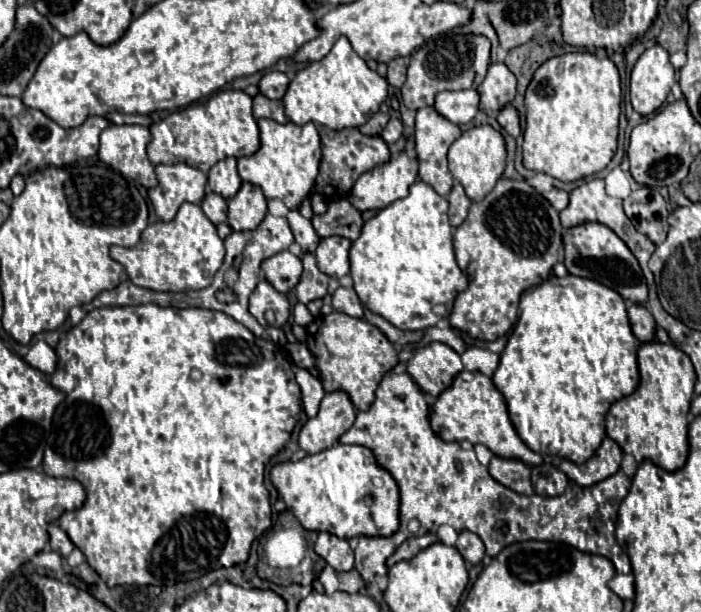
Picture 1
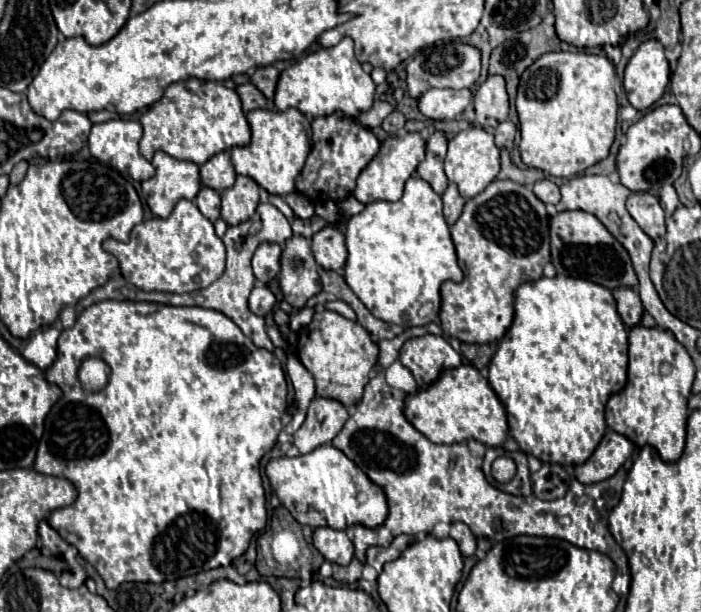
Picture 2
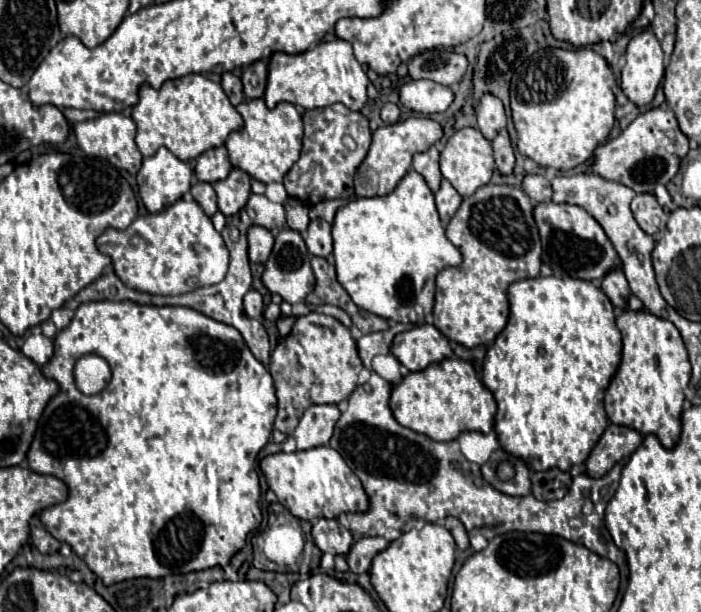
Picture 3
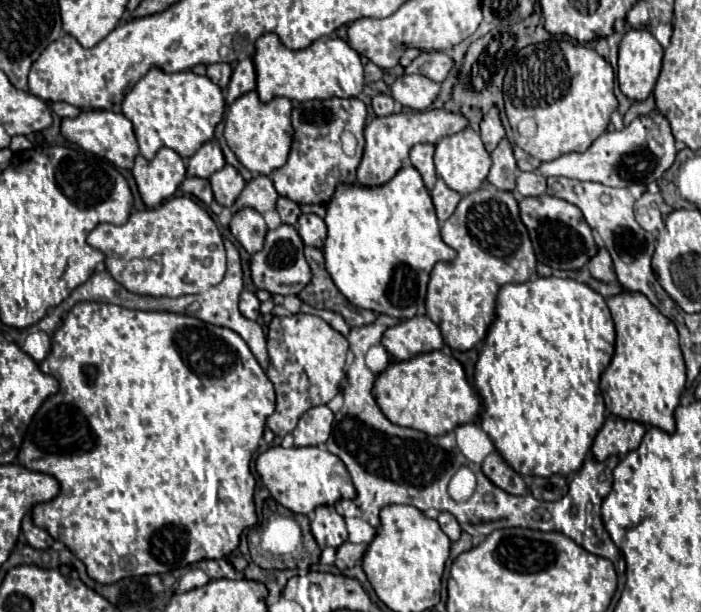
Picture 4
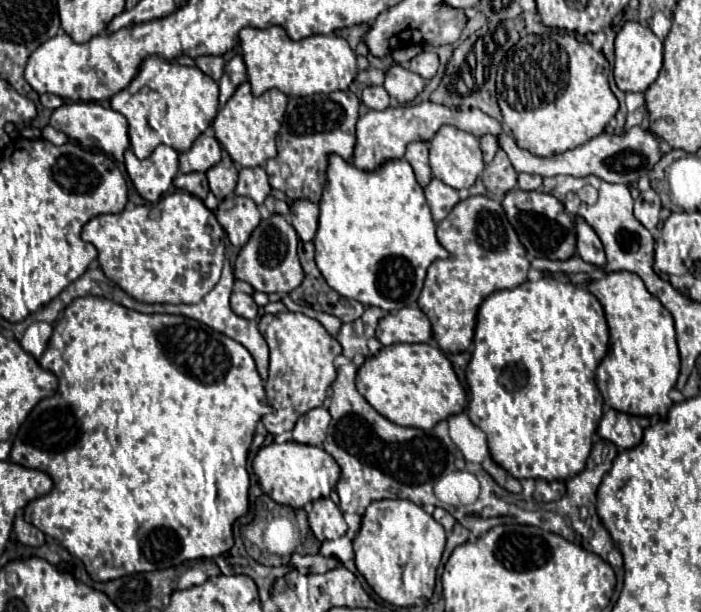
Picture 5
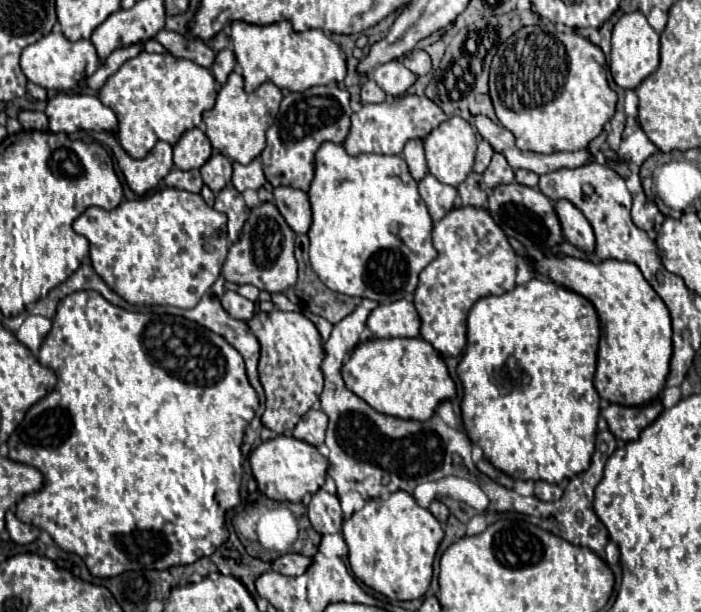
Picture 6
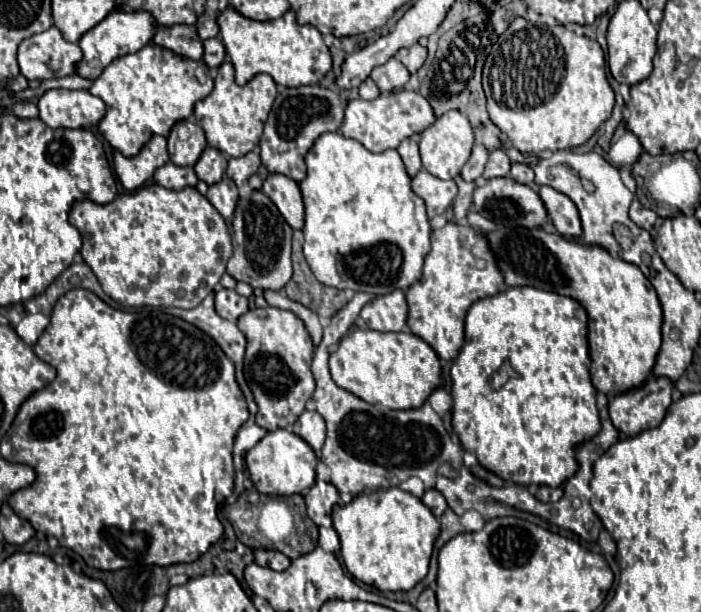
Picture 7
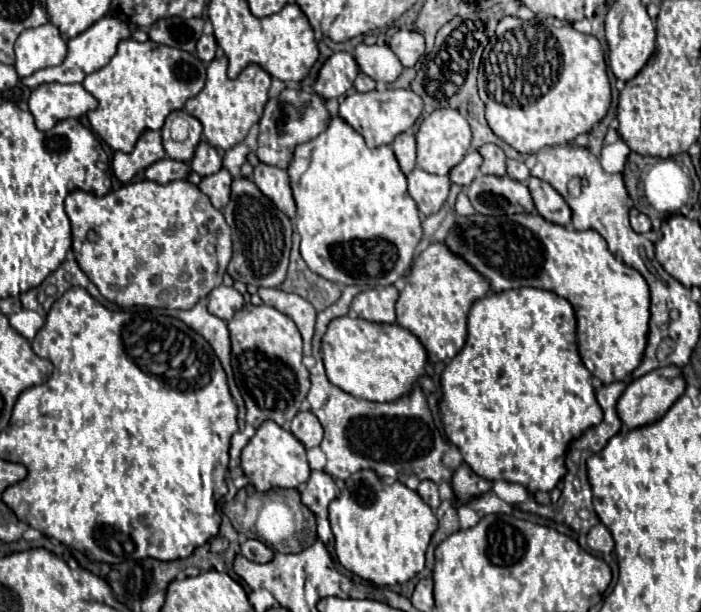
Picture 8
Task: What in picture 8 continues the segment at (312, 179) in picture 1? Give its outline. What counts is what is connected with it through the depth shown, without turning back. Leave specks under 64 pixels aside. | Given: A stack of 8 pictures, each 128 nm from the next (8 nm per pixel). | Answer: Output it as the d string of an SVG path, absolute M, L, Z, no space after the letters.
M218 50L214 62L208 66L208 78L204 90L196 98L190 98L184 106L184 110L190 116L200 120L206 142L220 150L230 150L236 144L244 142L250 128L256 126L258 120L262 118L262 110L268 102L268 90L270 90L270 74L256 64L246 66L236 80L230 80L226 70L228 70L228 58L224 56L222 50Z

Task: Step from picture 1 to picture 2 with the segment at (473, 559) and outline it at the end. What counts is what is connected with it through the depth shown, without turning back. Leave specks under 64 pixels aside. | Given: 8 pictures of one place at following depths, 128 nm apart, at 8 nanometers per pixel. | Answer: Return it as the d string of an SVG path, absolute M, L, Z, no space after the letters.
M454 522L454 524L452 524L450 538L454 538L454 540L458 542L462 556L474 556L478 544L476 544L476 538L474 538L474 534L470 532L470 528L464 526L464 522Z

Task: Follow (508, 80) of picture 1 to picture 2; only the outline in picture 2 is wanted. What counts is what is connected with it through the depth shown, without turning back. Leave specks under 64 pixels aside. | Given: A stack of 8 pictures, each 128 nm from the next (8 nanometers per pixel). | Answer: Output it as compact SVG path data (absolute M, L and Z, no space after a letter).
M500 74L488 76L476 90L474 104L476 104L476 122L484 130L492 132L500 122L504 122L510 110L504 76Z

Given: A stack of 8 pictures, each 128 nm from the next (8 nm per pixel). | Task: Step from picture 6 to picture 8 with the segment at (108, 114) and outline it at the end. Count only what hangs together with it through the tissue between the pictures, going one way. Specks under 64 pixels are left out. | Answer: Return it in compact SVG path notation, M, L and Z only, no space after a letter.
M42 84L32 90L28 100L30 112L40 130L52 130L60 120L80 118L96 110L98 102L82 84Z

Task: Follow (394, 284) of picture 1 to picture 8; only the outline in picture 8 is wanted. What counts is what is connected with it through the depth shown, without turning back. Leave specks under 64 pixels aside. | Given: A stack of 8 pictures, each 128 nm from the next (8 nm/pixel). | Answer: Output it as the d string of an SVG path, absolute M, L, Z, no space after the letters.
M332 116L328 128L320 136L296 146L288 174L298 208L296 226L302 236L300 252L312 272L342 286L358 284L368 288L392 286L398 278L406 276L416 246L422 240L422 218L416 202L406 190L406 176L390 146L370 150L356 130L338 116Z

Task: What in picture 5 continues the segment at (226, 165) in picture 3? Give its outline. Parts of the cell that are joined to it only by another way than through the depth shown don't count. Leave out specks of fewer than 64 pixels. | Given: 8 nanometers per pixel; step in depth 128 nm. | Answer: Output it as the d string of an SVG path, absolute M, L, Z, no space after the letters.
M202 134L188 152L180 154L180 172L208 172L222 158L222 148L214 136Z

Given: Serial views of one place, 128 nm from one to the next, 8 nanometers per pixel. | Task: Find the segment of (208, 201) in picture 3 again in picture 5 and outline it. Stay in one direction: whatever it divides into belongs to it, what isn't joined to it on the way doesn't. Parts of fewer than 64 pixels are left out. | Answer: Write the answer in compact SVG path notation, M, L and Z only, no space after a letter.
M192 172L192 174L178 174L174 178L174 186L178 186L180 190L186 190L198 198L206 198L206 194L210 192L208 190L208 180L206 180L206 174L202 172Z

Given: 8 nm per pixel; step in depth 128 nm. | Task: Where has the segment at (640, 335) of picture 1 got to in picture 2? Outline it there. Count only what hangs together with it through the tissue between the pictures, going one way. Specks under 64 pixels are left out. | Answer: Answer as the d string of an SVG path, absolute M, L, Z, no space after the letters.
M614 290L614 298L618 302L618 312L628 328L642 322L644 306L636 290Z

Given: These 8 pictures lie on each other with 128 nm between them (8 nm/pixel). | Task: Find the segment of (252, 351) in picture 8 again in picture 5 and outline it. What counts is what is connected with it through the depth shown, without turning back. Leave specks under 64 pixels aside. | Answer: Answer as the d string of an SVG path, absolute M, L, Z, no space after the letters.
M300 312L264 314L258 328L270 348L270 376L266 382L266 394L272 412L262 418L262 424L272 436L276 436L292 430L302 414L324 404L326 392L336 380L334 360L342 354L342 346L324 330L324 326L320 326L320 322Z

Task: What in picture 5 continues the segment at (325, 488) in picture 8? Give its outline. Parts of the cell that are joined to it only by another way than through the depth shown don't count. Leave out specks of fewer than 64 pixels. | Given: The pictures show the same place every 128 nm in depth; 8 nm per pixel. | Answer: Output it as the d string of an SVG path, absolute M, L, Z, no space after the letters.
M320 498L312 504L312 510L308 512L308 522L320 542L340 538L348 530L340 508L330 498Z

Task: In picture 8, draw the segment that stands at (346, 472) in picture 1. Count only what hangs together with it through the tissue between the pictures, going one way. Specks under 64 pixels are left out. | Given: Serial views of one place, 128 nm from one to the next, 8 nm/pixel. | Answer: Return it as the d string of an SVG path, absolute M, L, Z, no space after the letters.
M264 422L254 438L242 450L242 470L254 484L258 492L268 492L274 488L298 488L300 484L308 482L310 466L306 460L304 444L288 430L278 426L276 422Z

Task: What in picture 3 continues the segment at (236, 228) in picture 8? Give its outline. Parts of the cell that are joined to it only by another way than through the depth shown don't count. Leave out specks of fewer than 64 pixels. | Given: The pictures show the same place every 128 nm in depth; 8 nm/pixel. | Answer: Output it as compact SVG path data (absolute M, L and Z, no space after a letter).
M280 230L276 236L276 244L274 250L268 258L268 262L264 264L264 274L262 274L262 282L264 286L272 292L272 294L280 294L288 304L302 304L306 302L306 296L314 290L316 286L316 276L312 272L310 266L310 252L306 248L306 242L300 234L296 234L296 230Z

